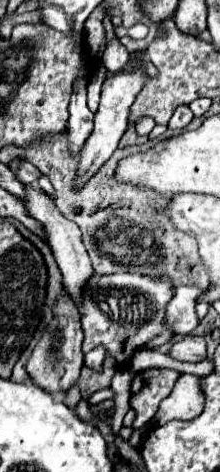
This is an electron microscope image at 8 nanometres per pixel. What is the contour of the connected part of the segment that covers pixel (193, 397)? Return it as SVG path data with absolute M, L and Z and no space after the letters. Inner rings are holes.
M181 373L175 381L175 387L167 399L161 401L153 425L161 427L163 423L173 421L175 417L197 417L203 411L203 393L199 389L199 377Z

